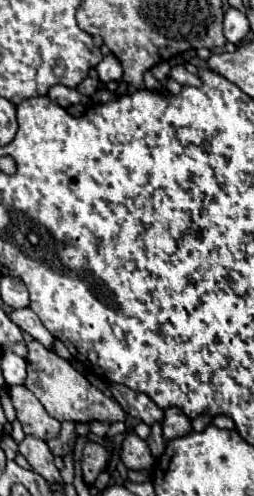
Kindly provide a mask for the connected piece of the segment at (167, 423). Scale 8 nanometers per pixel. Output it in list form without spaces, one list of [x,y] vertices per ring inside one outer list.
[[[168,408],[164,412],[164,422],[162,422],[162,428],[164,428],[164,438],[166,440],[174,440],[174,438],[180,438],[180,436],[186,436],[192,432],[192,424],[190,424],[190,418],[180,412],[180,408]]]

